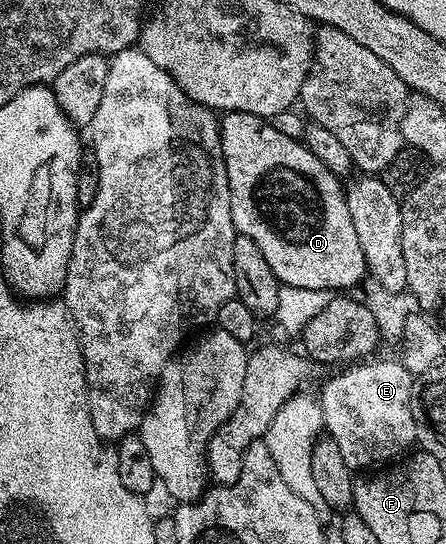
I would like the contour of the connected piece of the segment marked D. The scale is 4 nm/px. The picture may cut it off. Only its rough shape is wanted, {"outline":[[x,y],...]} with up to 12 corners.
{"outline":[[244,111],[219,119],[236,232],[280,284],[368,274],[340,176]]}

